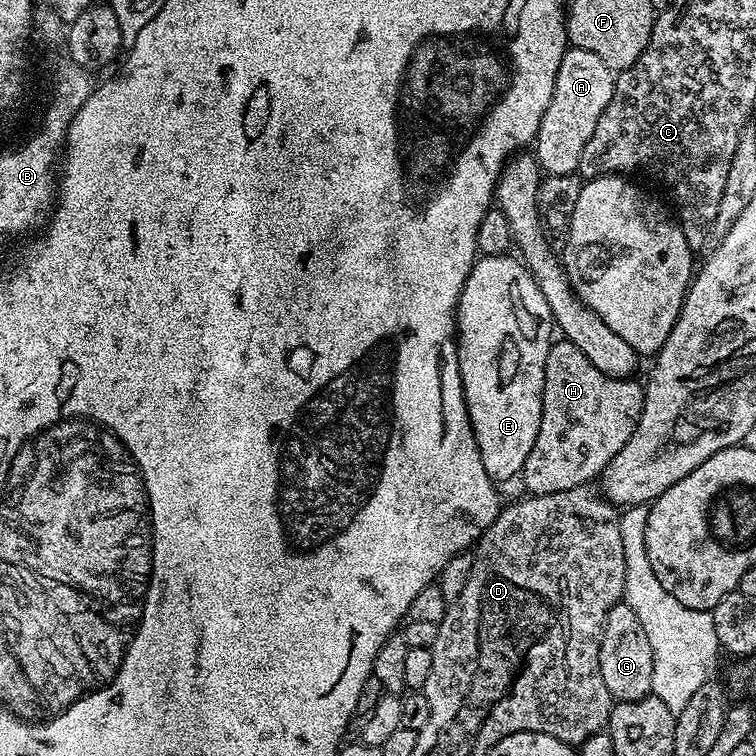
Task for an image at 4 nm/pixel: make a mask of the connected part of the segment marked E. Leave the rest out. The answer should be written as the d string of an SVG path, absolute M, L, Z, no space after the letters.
M512 254L480 256L466 278L466 286L456 307L456 353L466 410L482 454L482 466L494 482L515 481L534 447L534 438L538 438L538 426L542 422L546 354L553 343L552 311L542 290L538 290L538 282L534 282L528 273L528 267Z

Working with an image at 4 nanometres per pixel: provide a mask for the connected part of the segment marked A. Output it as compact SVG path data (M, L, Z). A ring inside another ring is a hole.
M571 46L565 48L564 57L558 66L554 92L546 112L542 114L534 141L536 161L547 175L570 174L579 169L582 150L586 142L590 142L590 134L594 134L594 126L598 126L602 110L610 106L615 85L616 76L610 66L598 58L598 54Z

